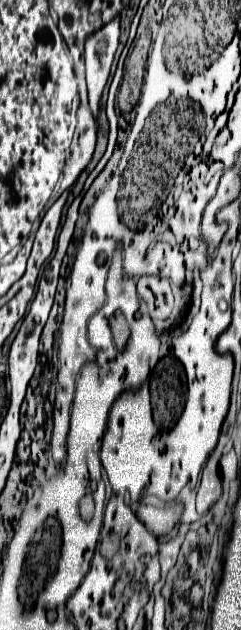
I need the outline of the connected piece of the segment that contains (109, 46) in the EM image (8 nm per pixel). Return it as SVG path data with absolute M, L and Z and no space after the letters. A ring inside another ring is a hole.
M115 16L113 22L105 24L105 28L90 35L84 48L85 66L87 66L87 90L89 90L89 106L93 112L93 118L97 122L99 114L99 102L103 88L109 80L111 64L119 46L119 34L121 34L121 16Z

